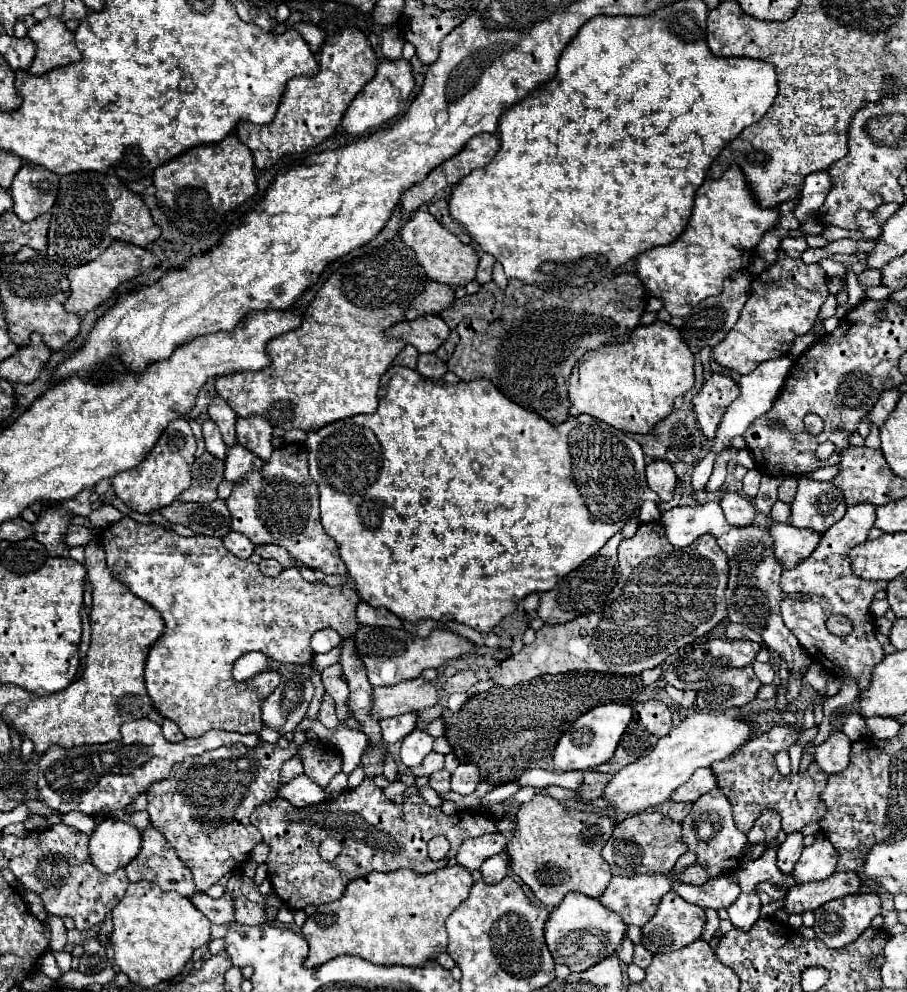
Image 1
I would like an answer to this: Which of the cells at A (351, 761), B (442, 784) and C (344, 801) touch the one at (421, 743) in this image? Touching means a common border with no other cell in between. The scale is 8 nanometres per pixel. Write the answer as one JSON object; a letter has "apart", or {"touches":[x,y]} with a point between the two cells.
{"A":"apart","B":"apart","C":"apart"}

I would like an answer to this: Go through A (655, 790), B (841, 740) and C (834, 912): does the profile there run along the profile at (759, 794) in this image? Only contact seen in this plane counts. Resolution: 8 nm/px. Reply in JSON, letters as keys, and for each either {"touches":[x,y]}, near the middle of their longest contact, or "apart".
{"A":{"touches":[732,755]},"B":{"touches":[821,768]},"C":"apart"}

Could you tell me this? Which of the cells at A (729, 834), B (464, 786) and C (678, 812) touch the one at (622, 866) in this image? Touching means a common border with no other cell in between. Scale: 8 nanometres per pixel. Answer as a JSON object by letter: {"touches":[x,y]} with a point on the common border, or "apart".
{"A":{"touches":[682,837]},"B":"apart","C":{"touches":[672,819]}}

